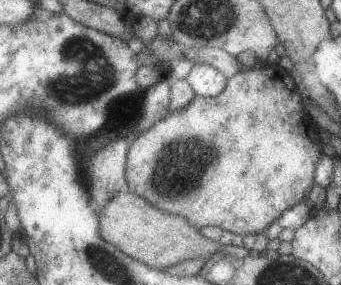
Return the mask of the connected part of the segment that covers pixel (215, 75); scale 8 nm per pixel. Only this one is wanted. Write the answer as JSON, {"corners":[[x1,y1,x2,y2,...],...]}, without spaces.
{"corners":[[205,63,193,66,186,79,196,94,205,98,221,94,228,85,228,76,224,72]]}

